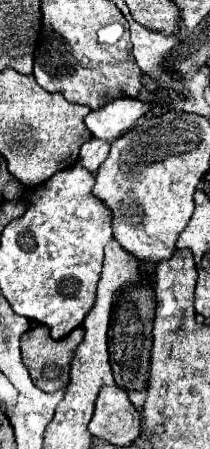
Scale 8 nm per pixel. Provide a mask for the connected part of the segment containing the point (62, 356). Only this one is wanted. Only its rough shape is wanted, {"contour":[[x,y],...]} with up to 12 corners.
{"contour":[[45,326],[21,336],[33,384],[57,392],[69,384],[83,328],[53,340]]}

